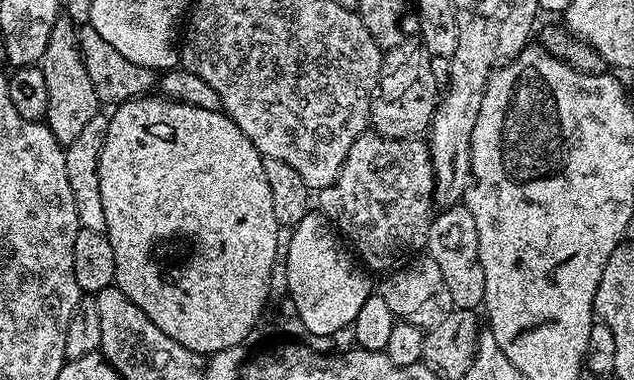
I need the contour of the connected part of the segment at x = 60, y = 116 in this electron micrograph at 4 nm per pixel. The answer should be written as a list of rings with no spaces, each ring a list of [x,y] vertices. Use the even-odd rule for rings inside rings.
[[[61,16],[51,28],[51,40],[47,40],[47,52],[43,52],[39,63],[43,80],[47,86],[47,110],[43,119],[55,140],[67,144],[83,132],[87,120],[99,113],[99,103],[95,96],[95,84],[91,84],[91,76],[87,76],[87,68],[83,64],[81,50],[77,46],[76,25],[72,26]]]

